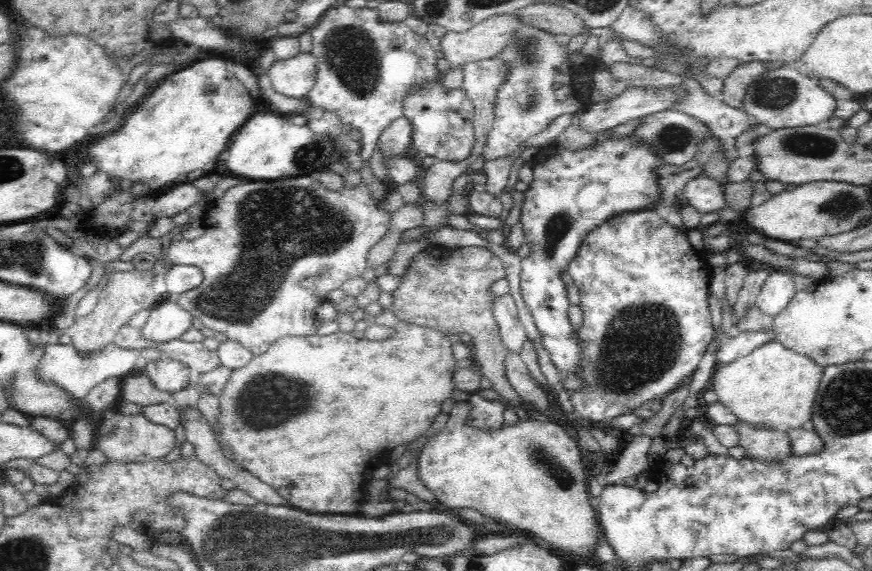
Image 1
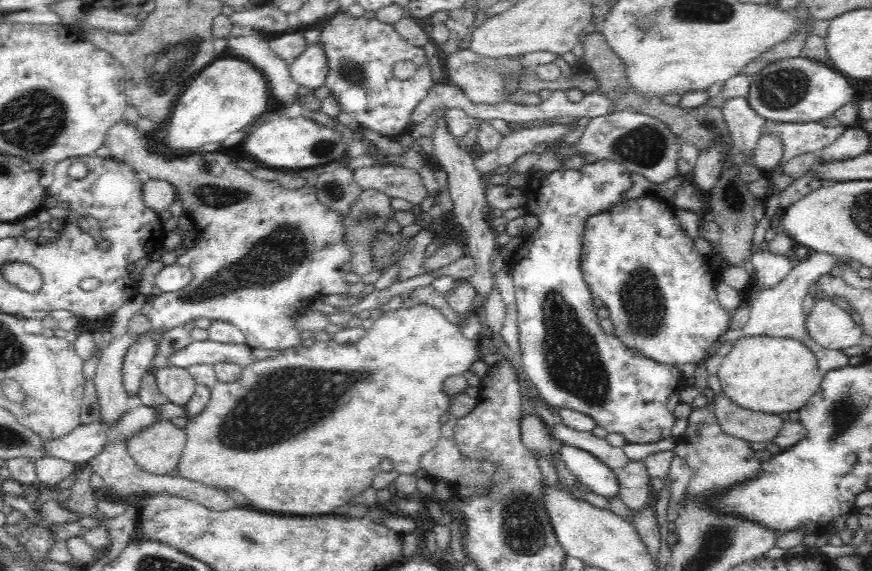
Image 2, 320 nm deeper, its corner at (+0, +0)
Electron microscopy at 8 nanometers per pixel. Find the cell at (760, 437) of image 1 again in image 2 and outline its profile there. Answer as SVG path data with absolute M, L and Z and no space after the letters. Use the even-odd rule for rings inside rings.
M723 392L712 398L711 409L726 434L750 442L770 443L781 431L785 419L785 416L742 408Z

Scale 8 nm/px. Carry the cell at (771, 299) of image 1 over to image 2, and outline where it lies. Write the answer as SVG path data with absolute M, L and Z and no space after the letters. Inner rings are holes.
M757 250L751 258L751 263L756 268L753 280L755 291L773 288L785 278L792 270L793 262L786 255L779 255L769 250Z

